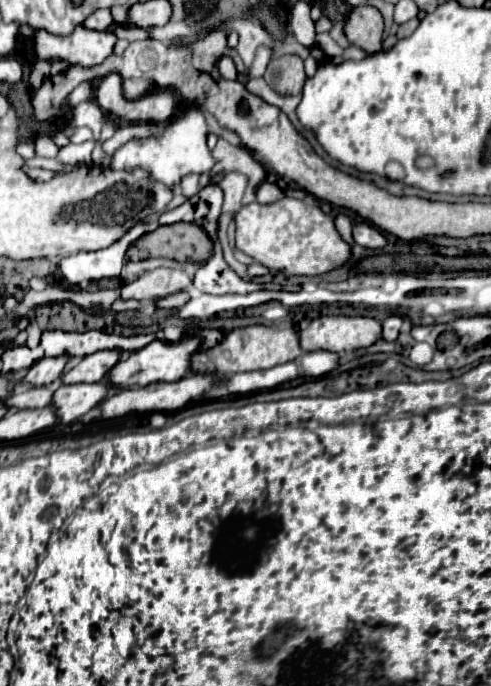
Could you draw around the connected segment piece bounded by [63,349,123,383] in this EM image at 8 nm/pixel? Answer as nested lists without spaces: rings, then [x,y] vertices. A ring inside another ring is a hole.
[[[113,349],[113,351],[97,351],[93,355],[87,355],[77,367],[73,367],[63,375],[63,381],[65,383],[99,383],[109,375],[109,371],[121,359],[121,353],[123,351]]]

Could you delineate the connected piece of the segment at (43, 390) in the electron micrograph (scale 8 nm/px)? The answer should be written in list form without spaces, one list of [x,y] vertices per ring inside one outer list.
[[[29,387],[15,391],[5,405],[9,409],[33,409],[33,407],[47,407],[53,401],[53,387]]]

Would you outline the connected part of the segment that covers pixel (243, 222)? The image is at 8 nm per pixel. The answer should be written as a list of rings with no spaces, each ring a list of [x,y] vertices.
[[[283,197],[267,205],[257,201],[243,205],[235,215],[235,225],[237,249],[267,269],[283,271],[289,275],[321,275],[341,267],[341,263],[347,263],[351,257],[351,247],[337,233],[333,217],[323,213],[317,205],[307,205],[295,197]]]

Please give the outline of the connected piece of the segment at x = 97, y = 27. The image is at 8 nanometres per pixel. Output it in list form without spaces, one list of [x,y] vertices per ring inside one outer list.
[[[97,9],[93,11],[83,23],[81,23],[85,29],[93,29],[93,31],[105,31],[113,25],[113,17],[111,17],[111,11],[109,9]]]

